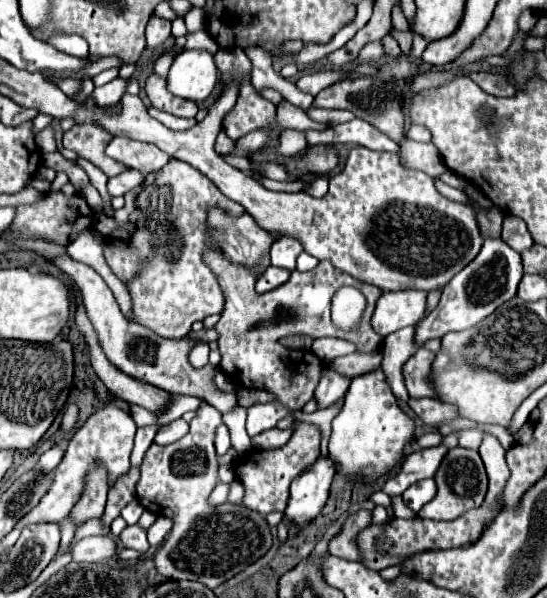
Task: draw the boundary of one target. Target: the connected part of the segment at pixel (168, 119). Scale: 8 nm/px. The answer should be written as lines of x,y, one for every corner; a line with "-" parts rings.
149,107
147,111
149,111
149,115
151,115
153,119
157,119
159,123
163,123
165,127
175,129
175,131
185,131
185,129
189,129
189,127
193,127
193,125
197,123
195,119
181,119
181,117
175,117
175,115
163,113
163,111
155,109
155,107

